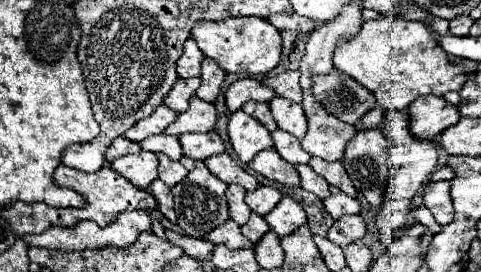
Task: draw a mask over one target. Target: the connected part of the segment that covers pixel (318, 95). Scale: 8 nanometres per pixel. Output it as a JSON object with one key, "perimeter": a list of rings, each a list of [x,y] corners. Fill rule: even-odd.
{"perimeter":[[[336,69],[312,77],[312,95],[330,115],[350,125],[360,121],[360,117],[376,105],[374,95],[366,87]]]}

